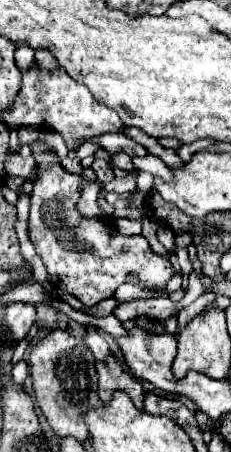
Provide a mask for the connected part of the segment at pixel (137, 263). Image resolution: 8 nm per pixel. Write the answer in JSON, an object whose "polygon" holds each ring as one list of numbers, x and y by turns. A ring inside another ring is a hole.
{"polygon":[[34,142,32,152,38,166,38,180,30,196,30,240,48,268,50,284,76,296,88,308,112,298,130,272,136,272,140,282,150,288,166,286,174,274,170,260,154,254,144,236,122,236,112,222,82,216,78,200,84,176,66,172,60,166,60,158,42,142],[38,198,48,200,38,204],[88,232,94,232,94,238]]}

